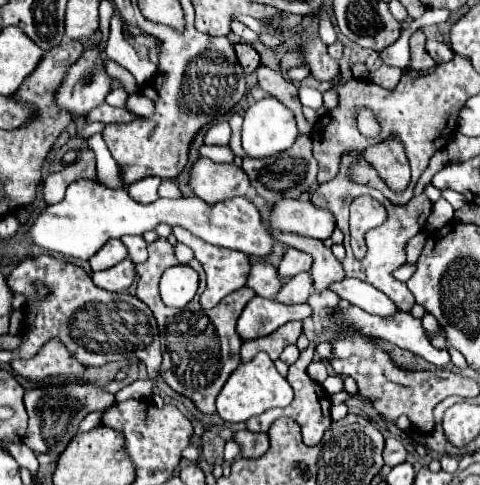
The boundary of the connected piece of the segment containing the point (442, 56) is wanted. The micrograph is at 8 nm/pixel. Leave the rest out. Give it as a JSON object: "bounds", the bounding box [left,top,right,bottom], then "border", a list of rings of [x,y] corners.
{"bounds":[426,39,454,63],"border":[[[436,39],[426,41],[426,51],[432,51],[432,59],[434,59],[436,63],[448,63],[448,61],[452,61],[452,57],[454,57],[454,53],[450,51],[450,47],[448,47],[446,43],[436,41]]]}

